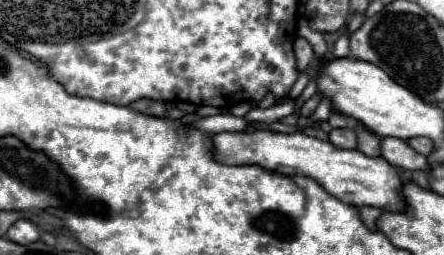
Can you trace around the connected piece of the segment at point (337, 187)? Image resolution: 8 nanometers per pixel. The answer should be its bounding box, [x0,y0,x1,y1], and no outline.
[212,129,404,211]

